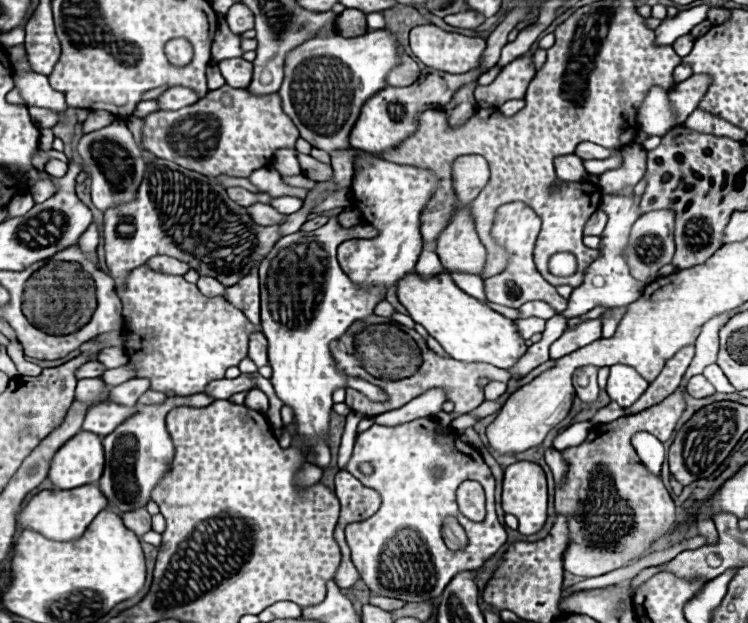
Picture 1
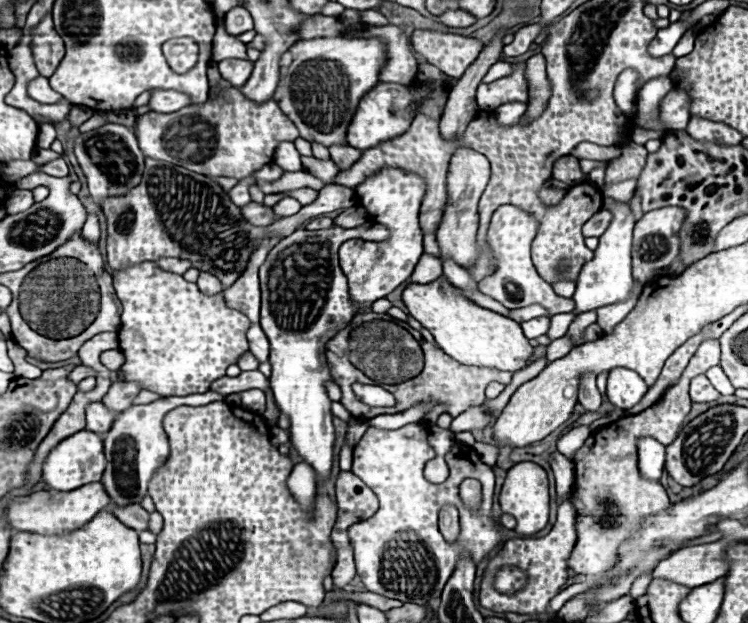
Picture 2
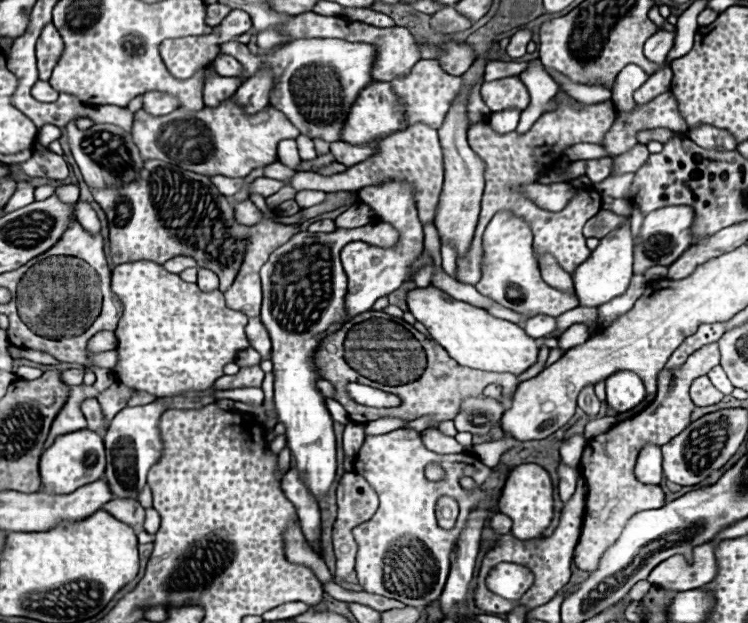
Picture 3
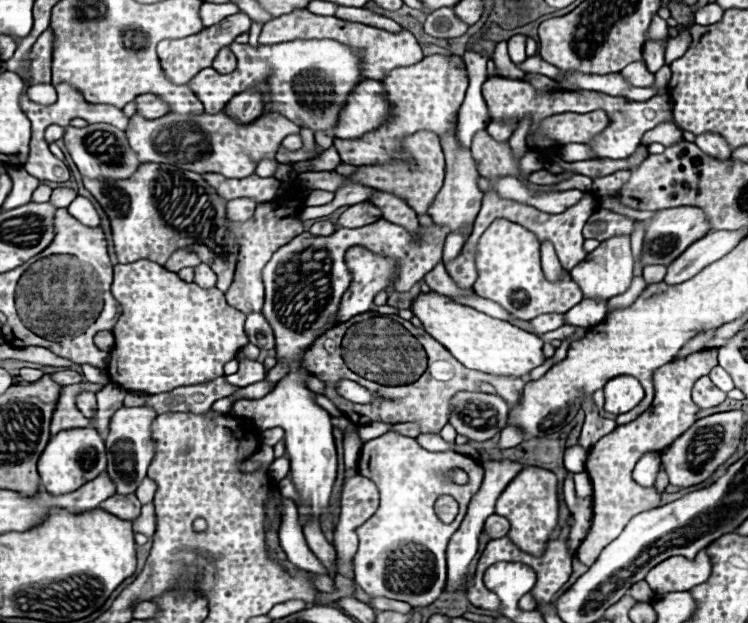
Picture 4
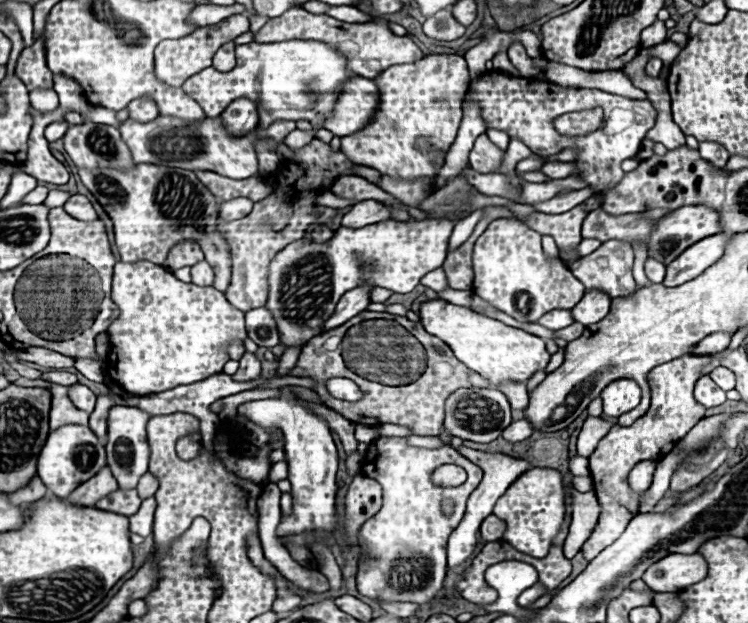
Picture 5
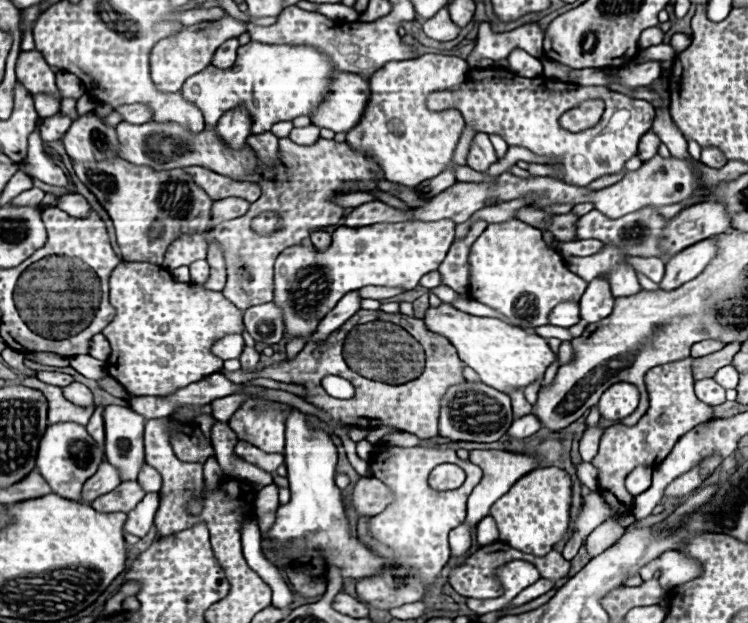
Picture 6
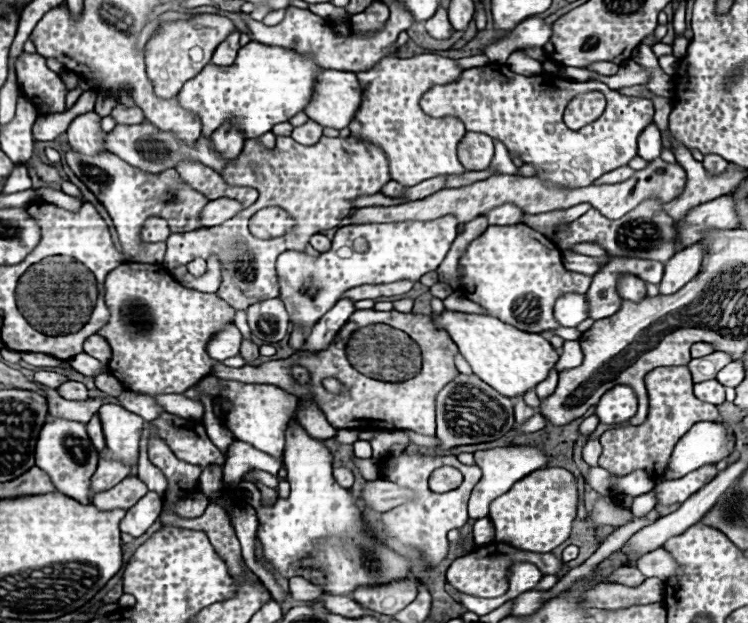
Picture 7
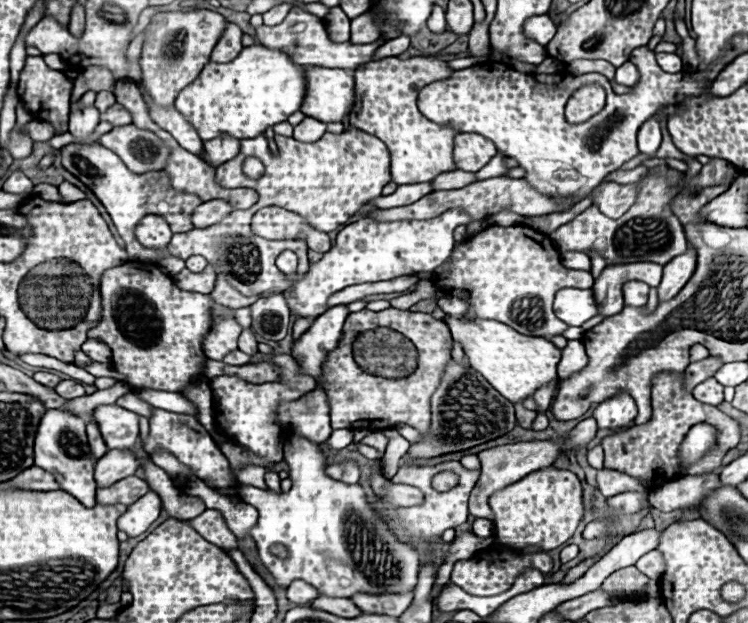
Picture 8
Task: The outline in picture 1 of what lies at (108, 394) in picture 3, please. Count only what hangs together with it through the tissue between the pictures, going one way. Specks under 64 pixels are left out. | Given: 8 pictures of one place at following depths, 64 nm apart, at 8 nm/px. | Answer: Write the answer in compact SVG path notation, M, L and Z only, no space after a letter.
M132 378L124 384L118 384L110 390L110 402L116 404L124 404L124 406L134 406L138 402L138 398L150 390L150 380L142 380L142 378Z

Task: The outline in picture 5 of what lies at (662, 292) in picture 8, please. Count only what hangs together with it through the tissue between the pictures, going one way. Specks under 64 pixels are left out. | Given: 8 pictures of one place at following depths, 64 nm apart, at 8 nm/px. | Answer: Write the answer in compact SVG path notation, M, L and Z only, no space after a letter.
M718 232L718 236L706 236L706 240L700 240L698 244L686 248L678 260L672 260L666 266L666 278L664 286L680 286L692 278L696 278L700 272L704 272L710 264L720 260L726 252L728 242L732 240L730 234Z

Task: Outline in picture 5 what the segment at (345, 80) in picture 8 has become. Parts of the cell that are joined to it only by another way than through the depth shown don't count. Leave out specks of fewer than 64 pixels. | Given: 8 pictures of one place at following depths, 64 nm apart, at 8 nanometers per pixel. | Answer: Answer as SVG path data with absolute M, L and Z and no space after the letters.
M362 76L350 78L338 96L330 120L324 122L324 128L340 138L360 132L374 118L378 100L380 94L374 80Z

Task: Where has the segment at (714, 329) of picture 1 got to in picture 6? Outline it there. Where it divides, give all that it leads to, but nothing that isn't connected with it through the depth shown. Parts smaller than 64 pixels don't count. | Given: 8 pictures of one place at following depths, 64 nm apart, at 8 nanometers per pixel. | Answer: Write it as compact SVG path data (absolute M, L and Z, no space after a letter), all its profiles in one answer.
M684 358L678 362L670 362L664 366L656 366L646 374L646 386L650 394L650 408L642 420L634 426L624 426L624 424L614 424L604 430L602 440L600 440L600 450L594 456L592 464L598 470L600 476L600 494L606 500L606 504L612 508L614 518L608 518L602 522L588 538L586 538L586 550L588 556L594 558L602 554L610 544L618 540L618 514L628 514L630 508L634 506L634 498L624 486L626 476L642 464L648 466L658 466L668 452L674 448L678 438L682 438L686 432L690 432L694 426L700 422L712 420L712 408L702 404L694 396L694 374L692 374L692 362L694 358Z

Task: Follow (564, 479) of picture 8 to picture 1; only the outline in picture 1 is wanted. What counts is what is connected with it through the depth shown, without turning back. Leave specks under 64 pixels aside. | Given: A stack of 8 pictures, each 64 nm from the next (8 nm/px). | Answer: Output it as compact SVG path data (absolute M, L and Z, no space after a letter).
M516 462L510 464L504 472L504 492L502 492L502 508L506 514L514 514L520 522L518 532L524 536L536 534L542 530L546 522L546 502L548 502L548 492L546 492L546 474L544 470L534 464L534 462Z

